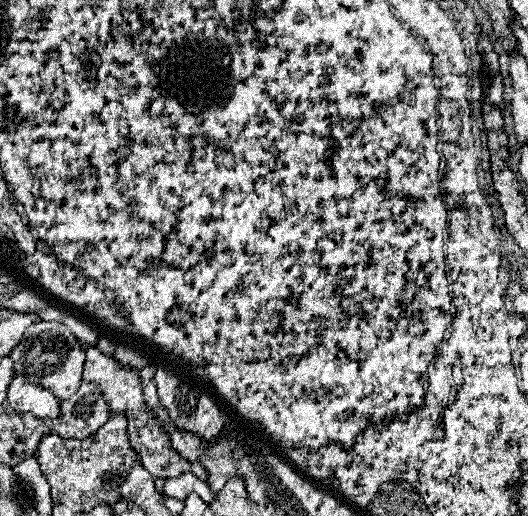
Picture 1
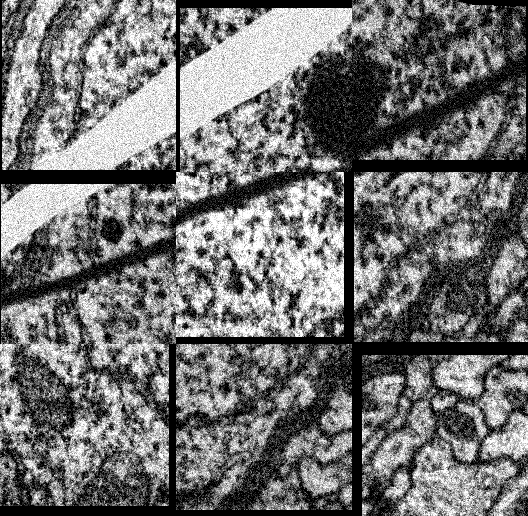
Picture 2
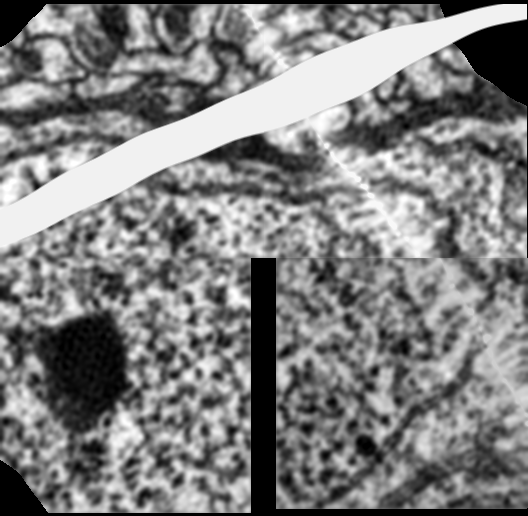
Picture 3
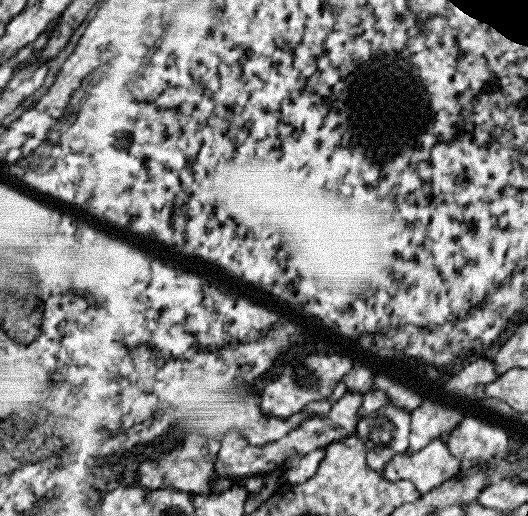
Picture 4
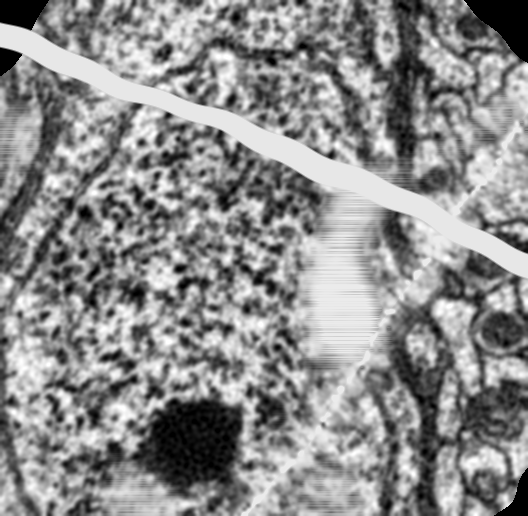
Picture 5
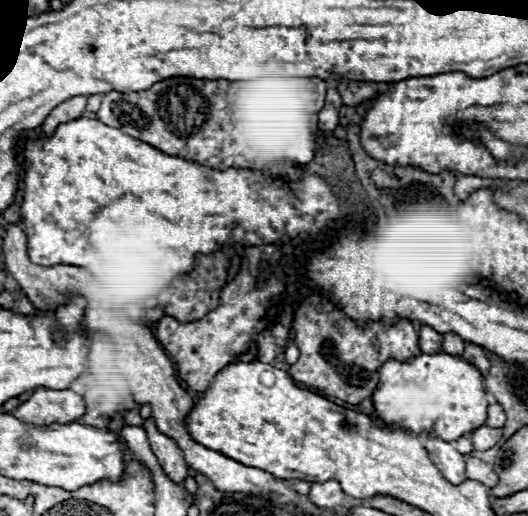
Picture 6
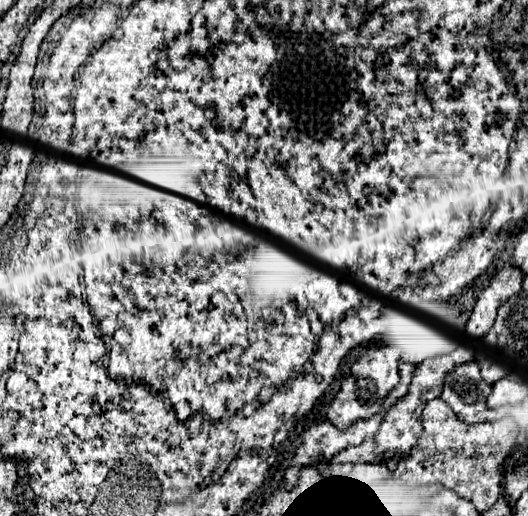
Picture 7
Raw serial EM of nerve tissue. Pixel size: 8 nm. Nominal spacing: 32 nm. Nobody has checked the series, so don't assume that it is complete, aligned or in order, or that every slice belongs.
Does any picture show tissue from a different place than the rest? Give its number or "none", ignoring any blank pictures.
6

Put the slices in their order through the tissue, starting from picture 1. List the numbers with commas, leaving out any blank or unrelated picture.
1, 7, 5, 3, 2, 4

